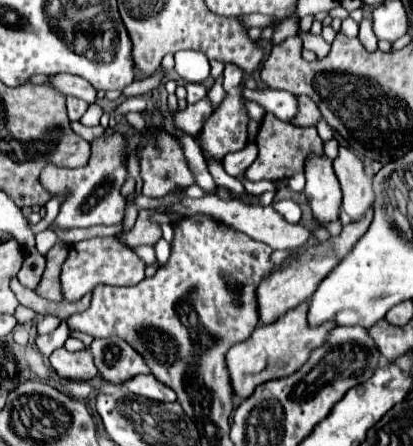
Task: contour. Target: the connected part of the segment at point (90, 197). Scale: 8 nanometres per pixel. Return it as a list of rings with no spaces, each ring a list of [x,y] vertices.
[[[119,131],[105,133],[91,141],[91,157],[87,165],[77,169],[67,167],[55,167],[53,163],[47,163],[47,167],[41,171],[41,185],[51,193],[65,193],[65,201],[61,203],[59,215],[55,219],[57,227],[61,229],[73,229],[73,227],[91,227],[91,225],[119,225],[125,217],[127,197],[121,195],[121,187],[129,177],[127,171],[127,159],[129,159],[129,145],[127,137]]]

